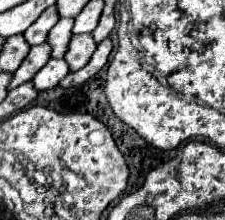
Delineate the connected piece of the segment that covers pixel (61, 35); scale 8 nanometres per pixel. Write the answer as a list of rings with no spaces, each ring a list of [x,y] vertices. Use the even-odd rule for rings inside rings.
[[[62,18],[58,20],[58,24],[48,32],[48,38],[46,42],[50,44],[52,52],[50,52],[50,58],[62,58],[62,54],[66,54],[66,48],[68,48],[68,42],[72,38],[72,24],[74,20],[72,18]]]

